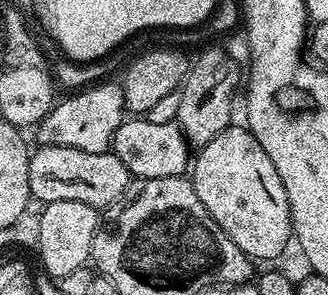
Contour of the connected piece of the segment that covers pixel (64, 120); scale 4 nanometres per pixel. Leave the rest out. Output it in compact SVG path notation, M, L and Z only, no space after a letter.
M100 82L97 83L95 86L89 86L83 90L77 91L75 94L68 94L65 96L68 96L65 98L64 101L53 103L52 105L52 111L47 112L43 118L43 120L40 121L39 124L35 125L34 133L36 132L36 144L43 146L46 144L57 144L58 146L70 146L74 150L82 150L86 154L98 154L99 152L107 152L112 147L112 139L114 138L114 134L118 130L118 126L120 124L123 124L126 119L126 109L124 106L124 89L121 87L119 83L116 84L104 84L108 82Z

